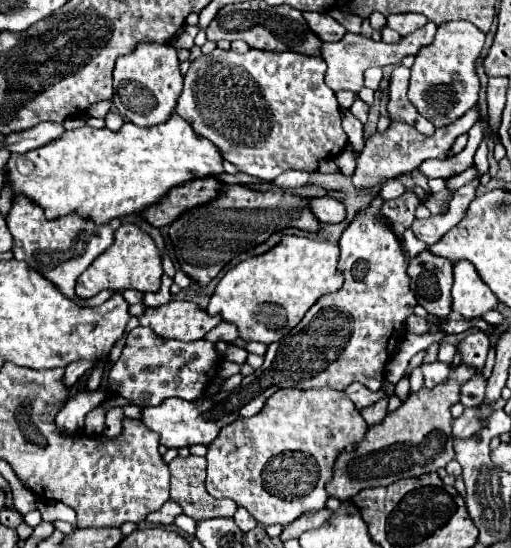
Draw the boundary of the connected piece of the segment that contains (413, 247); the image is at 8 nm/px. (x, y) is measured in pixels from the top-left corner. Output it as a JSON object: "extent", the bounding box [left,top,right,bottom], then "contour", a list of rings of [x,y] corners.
{"extent":[403,230,427,258],"contour":[[[405,230],[403,236],[405,236],[405,246],[407,246],[407,252],[409,252],[411,258],[415,258],[419,252],[423,252],[427,248],[427,244],[421,242],[421,240],[417,240],[411,230]]]}

